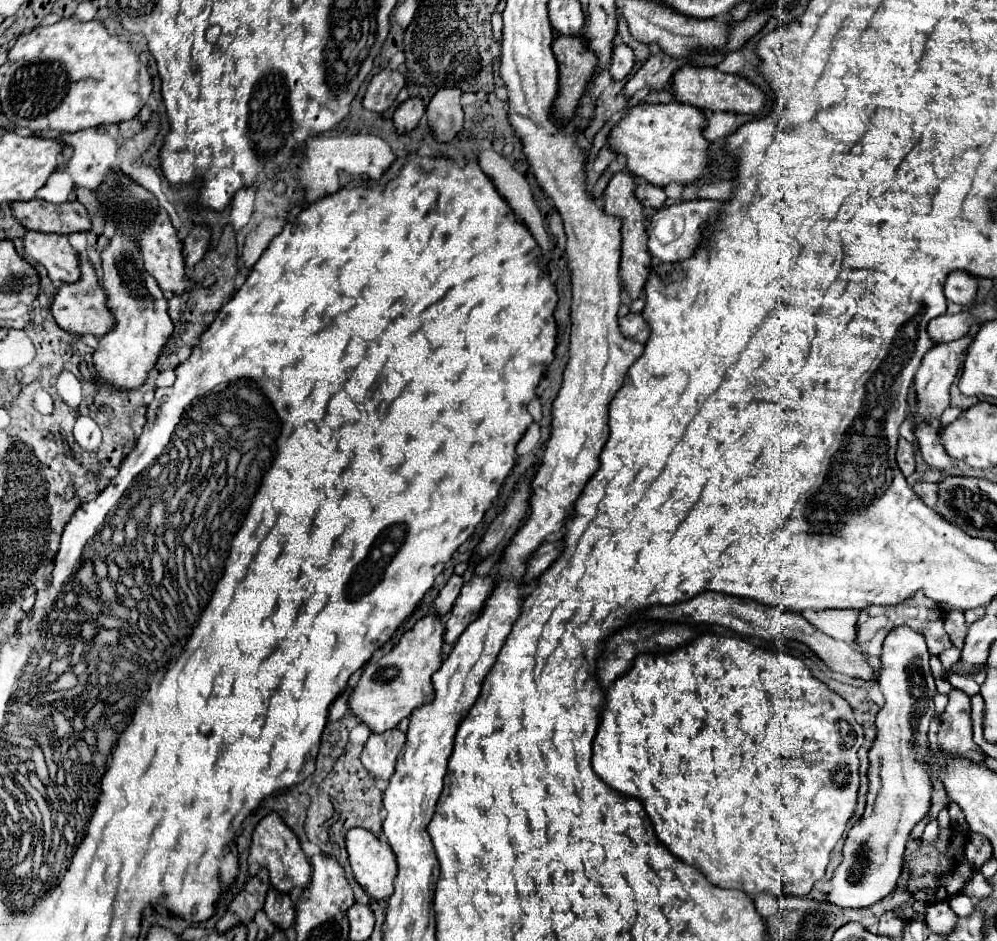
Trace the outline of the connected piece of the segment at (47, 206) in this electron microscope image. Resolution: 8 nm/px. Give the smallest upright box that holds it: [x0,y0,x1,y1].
[11,200,91,234]

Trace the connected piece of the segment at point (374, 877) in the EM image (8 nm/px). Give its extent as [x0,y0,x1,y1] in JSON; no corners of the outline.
[345,828,397,900]

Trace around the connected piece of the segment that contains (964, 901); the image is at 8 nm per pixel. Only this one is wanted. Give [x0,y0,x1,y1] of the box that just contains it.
[948,894,974,917]

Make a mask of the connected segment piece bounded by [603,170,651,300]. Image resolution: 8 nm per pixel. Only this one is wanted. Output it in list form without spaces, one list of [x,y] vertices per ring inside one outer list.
[[[627,170],[617,172],[607,190],[605,190],[605,212],[623,218],[623,228],[621,228],[621,236],[623,236],[623,250],[621,250],[621,280],[623,286],[627,290],[627,294],[631,296],[631,300],[639,298],[643,292],[643,286],[651,274],[651,254],[647,248],[647,228],[645,228],[645,216],[643,216],[643,206],[639,202],[639,198],[635,196],[637,190],[637,182],[635,176]]]

